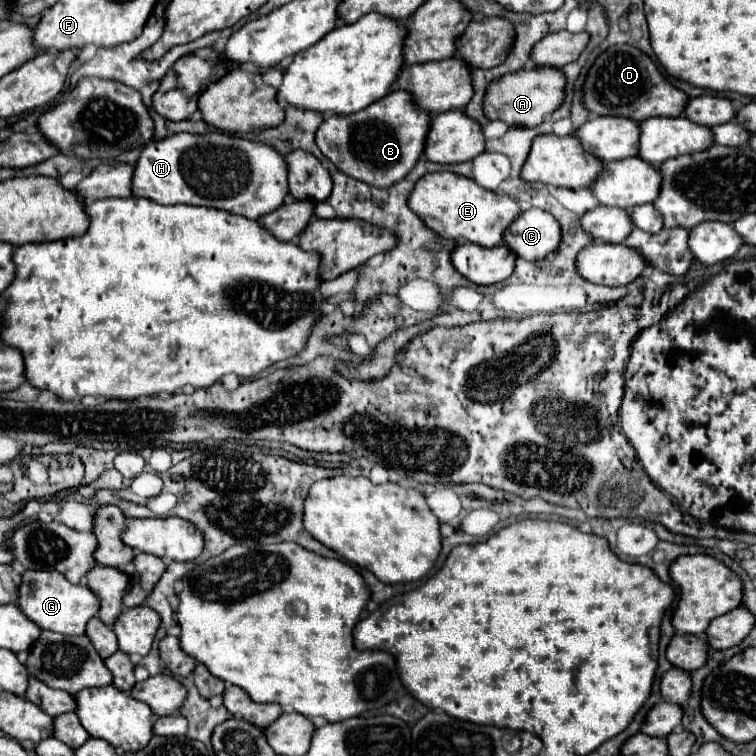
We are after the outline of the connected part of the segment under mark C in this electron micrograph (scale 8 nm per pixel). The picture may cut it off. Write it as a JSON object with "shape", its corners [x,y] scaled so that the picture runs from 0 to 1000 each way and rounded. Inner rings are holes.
{"shape":[[[714,275],[690,280],[669,304],[669,323],[680,331],[683,339],[709,347],[720,344],[725,336],[738,331],[743,317],[743,304],[738,291]]]}

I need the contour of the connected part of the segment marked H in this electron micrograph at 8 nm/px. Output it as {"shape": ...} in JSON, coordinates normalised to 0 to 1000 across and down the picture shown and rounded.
{"shape":[[[230,177],[198,188],[180,217],[175,257],[209,270],[254,270],[299,278],[331,291],[362,280],[384,259],[381,222],[373,204],[357,190],[336,188],[312,177]]]}

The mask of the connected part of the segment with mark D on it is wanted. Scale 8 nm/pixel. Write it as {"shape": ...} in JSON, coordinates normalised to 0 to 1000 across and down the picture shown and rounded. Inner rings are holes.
{"shape":[[[810,61],[791,74],[772,111],[772,140],[791,153],[828,153],[844,161],[862,153],[899,153],[910,127],[889,114],[884,103],[839,61]]]}

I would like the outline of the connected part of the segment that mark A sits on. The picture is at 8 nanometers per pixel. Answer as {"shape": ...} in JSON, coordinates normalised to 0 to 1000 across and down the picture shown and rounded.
{"shape":[[[690,90],[685,95],[664,101],[661,106],[648,108],[640,130],[640,148],[648,159],[667,159],[675,167],[712,167],[717,164],[720,153],[728,153],[733,146],[741,143],[741,138],[746,135],[746,116],[749,101],[741,90]]]}

